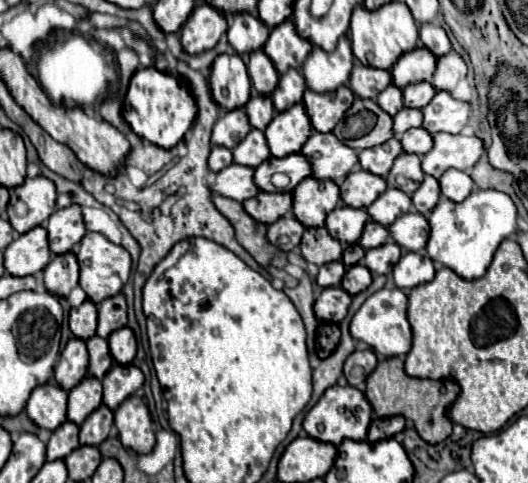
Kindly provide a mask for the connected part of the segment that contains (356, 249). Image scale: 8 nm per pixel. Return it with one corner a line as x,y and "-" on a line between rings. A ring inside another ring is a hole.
355,243
355,245
349,245
349,247
343,251
343,259
341,259
341,261
343,261
347,267
351,267
351,265
361,263
363,257
365,257
365,249
363,249
359,243

